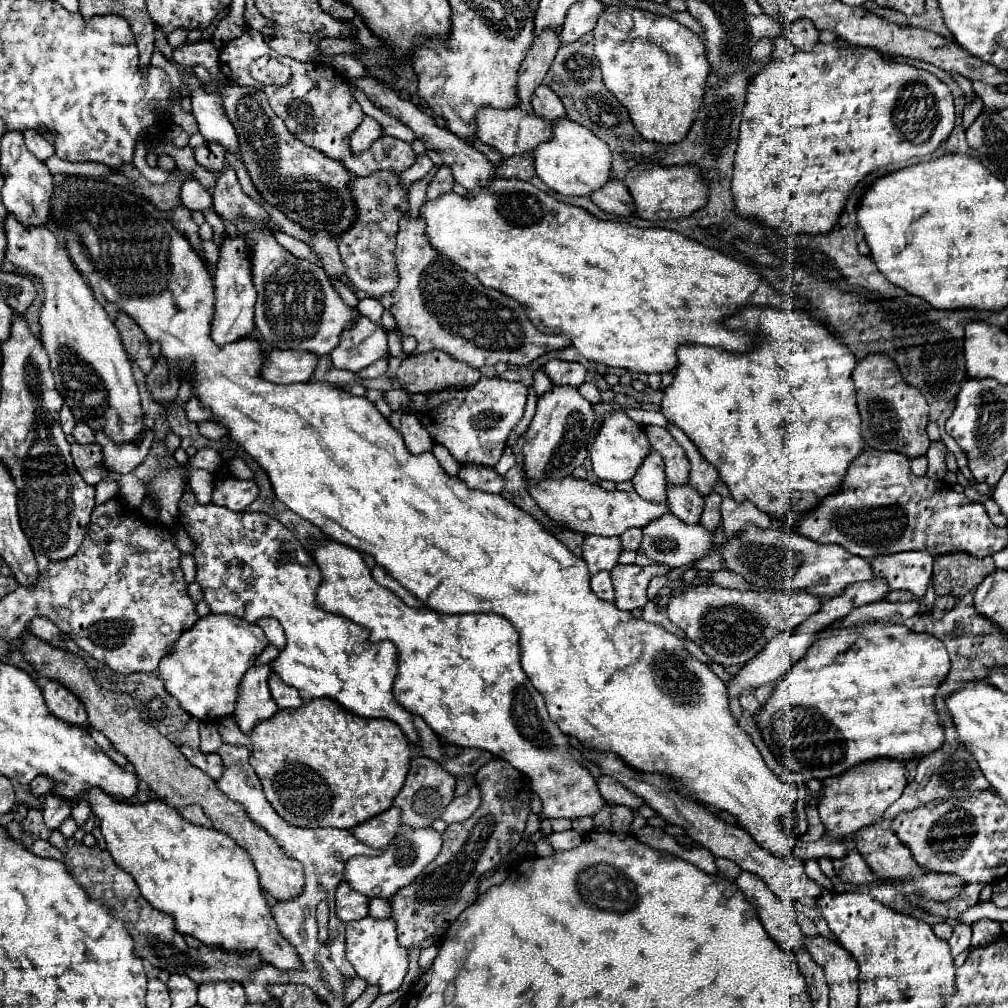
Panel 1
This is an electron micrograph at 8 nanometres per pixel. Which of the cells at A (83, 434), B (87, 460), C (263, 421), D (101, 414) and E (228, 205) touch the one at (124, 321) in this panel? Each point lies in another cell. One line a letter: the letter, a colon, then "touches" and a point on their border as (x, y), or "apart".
A: apart
B: apart
C: touches (137, 324)
D: touches (121, 342)
E: apart

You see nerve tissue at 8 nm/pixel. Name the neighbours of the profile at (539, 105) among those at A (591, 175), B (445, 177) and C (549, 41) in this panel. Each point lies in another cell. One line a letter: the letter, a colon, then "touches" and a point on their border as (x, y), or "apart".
A: touches (558, 118)
B: apart
C: touches (533, 93)

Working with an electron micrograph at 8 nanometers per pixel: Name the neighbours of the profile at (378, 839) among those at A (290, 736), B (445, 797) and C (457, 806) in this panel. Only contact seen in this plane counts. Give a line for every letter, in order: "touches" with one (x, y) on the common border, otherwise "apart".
A: touches (371, 816)
B: touches (400, 814)
C: apart

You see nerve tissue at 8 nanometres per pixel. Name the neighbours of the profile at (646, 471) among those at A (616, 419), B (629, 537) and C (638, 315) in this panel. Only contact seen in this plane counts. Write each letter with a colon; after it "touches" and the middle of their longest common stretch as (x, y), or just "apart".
A: touches (641, 463)
B: apart
C: apart

